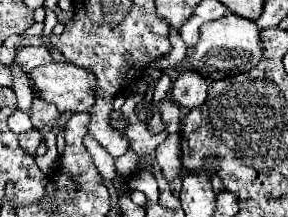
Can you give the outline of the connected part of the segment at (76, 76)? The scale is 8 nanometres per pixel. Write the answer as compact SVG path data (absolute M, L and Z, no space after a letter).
M51 61L29 73L31 89L61 113L87 111L93 103L93 83L93 73L73 63Z

